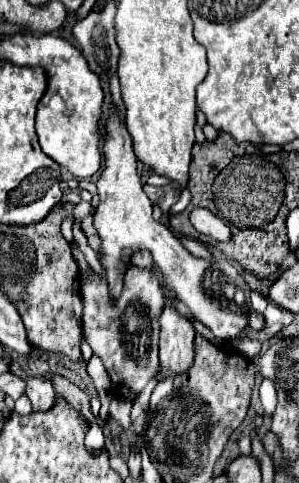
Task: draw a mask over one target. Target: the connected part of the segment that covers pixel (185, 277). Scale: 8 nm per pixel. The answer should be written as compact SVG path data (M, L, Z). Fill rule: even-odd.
M113 104L109 118L105 122L105 142L103 142L103 156L105 168L97 180L99 190L99 206L95 212L93 226L101 238L101 264L107 270L111 298L117 298L123 286L123 270L129 262L131 254L139 248L147 248L151 252L154 264L159 268L167 290L171 290L191 314L203 322L215 338L233 338L243 336L243 328L247 326L247 304L239 306L235 300L235 292L245 292L245 302L249 296L249 286L241 278L231 262L223 260L203 260L193 256L181 240L151 216L151 200L143 192L143 184L137 172L137 158L133 154L133 140L119 118L119 108Z

